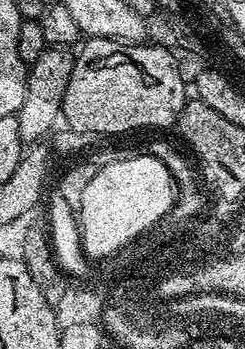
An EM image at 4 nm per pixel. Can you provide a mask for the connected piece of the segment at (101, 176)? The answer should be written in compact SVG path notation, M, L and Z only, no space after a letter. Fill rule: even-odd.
M146 152L101 165L86 192L82 192L87 257L92 260L111 258L126 238L148 227L148 223L156 219L156 214L164 213L167 203L173 200L166 186L166 178L171 175L162 160Z

